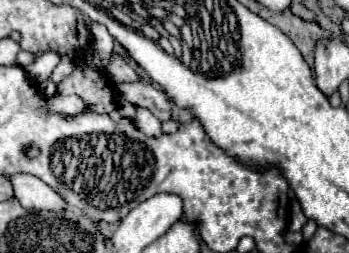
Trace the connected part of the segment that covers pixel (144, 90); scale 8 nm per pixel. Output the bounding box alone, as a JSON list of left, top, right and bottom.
[116,81,172,121]

